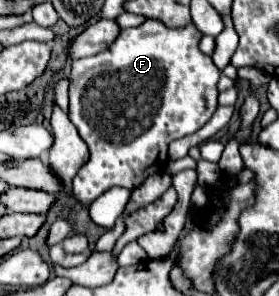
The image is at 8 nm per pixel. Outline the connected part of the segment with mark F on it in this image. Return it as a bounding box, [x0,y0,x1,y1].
[69,19,219,205]

